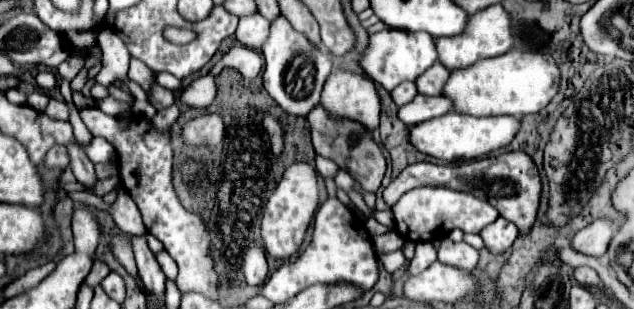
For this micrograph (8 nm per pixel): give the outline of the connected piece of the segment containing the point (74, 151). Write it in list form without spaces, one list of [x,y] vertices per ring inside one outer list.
[[[71,142],[65,146],[67,152],[69,152],[69,168],[73,170],[75,178],[85,184],[85,186],[93,186],[97,180],[95,180],[95,170],[93,170],[93,162],[87,158],[87,154],[83,152],[81,146],[77,146],[77,142]]]

